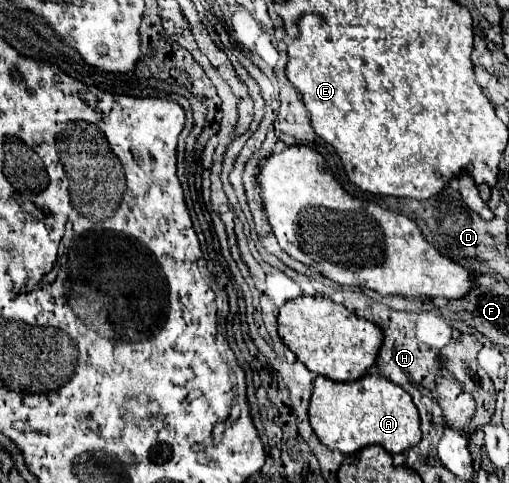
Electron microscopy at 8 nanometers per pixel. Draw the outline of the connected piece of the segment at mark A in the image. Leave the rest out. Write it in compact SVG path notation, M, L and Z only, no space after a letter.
M317 375L313 381L309 423L323 445L345 455L367 445L381 445L387 453L401 453L421 441L419 413L411 397L383 375L363 375L351 383L337 383Z

